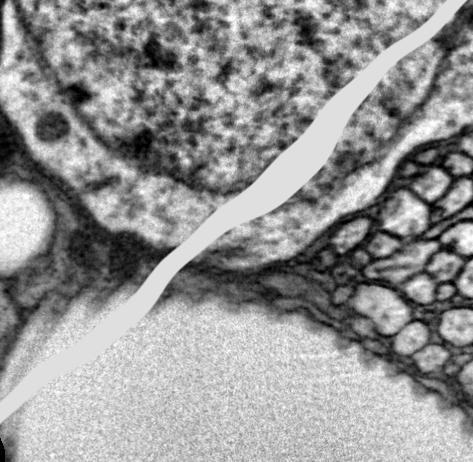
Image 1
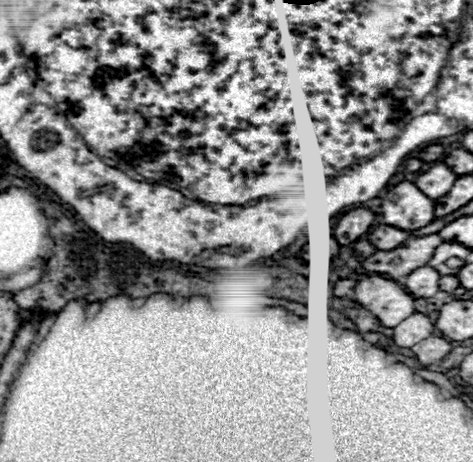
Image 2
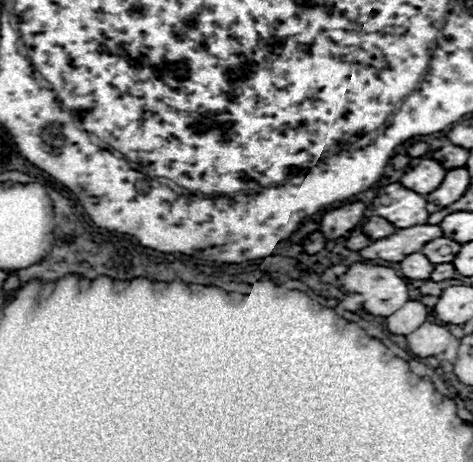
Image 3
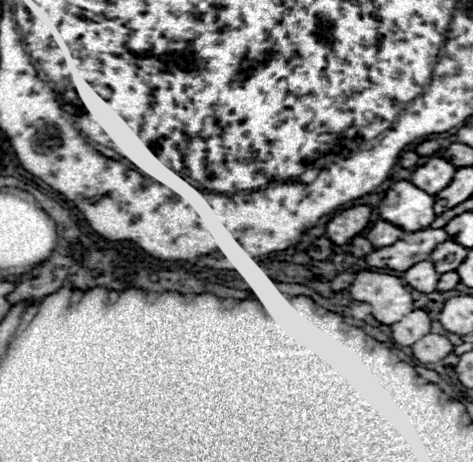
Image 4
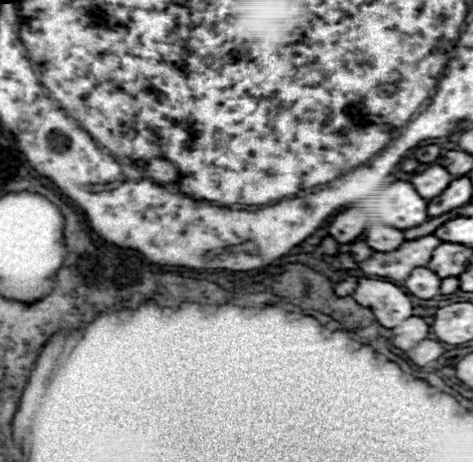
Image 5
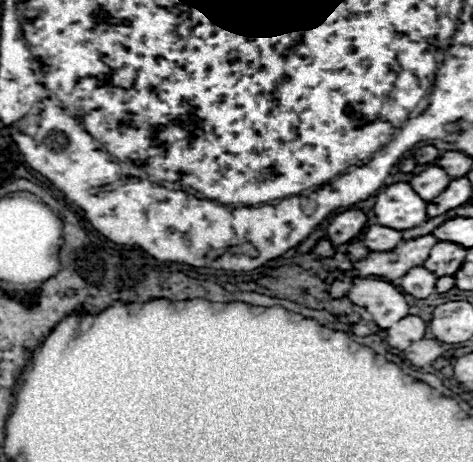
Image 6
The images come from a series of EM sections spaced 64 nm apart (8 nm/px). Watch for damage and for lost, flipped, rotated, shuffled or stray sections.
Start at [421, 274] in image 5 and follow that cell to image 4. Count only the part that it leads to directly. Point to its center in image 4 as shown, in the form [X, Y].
[421, 277]

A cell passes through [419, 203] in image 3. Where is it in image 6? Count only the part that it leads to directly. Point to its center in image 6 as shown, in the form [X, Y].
[397, 207]

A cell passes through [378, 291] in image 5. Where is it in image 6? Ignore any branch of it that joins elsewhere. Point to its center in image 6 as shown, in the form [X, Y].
[385, 305]

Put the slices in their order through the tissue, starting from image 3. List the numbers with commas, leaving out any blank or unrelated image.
3, 4, 1, 2, 6, 5

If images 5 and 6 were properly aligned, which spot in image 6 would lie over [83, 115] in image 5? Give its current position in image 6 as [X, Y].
[83, 116]

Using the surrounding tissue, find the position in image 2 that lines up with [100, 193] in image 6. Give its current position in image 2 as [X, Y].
[90, 195]

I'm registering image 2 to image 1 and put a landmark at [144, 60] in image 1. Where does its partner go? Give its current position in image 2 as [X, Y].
[140, 73]

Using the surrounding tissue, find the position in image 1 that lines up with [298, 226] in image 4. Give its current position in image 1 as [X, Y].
[301, 238]

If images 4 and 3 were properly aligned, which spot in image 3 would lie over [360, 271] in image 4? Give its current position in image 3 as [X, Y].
[356, 264]

